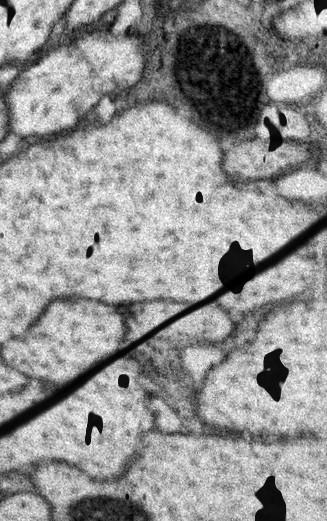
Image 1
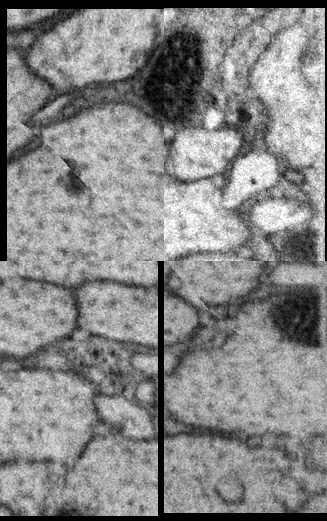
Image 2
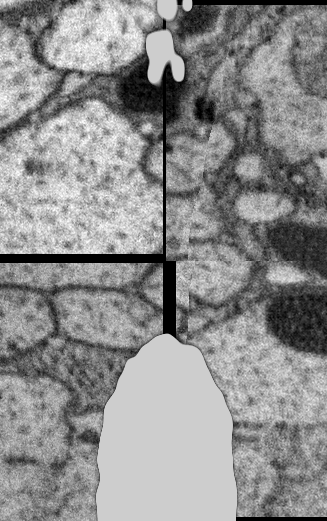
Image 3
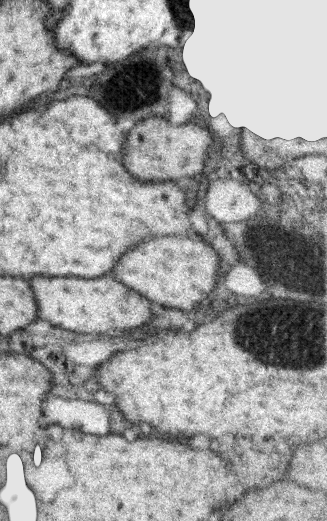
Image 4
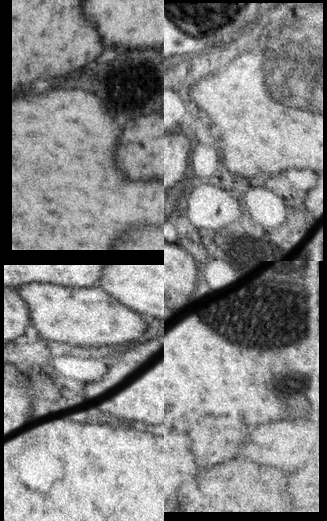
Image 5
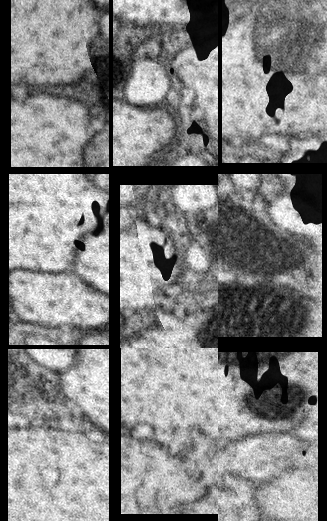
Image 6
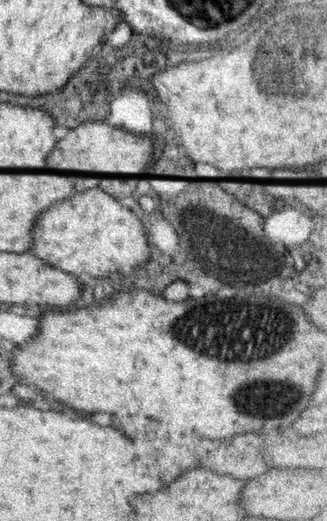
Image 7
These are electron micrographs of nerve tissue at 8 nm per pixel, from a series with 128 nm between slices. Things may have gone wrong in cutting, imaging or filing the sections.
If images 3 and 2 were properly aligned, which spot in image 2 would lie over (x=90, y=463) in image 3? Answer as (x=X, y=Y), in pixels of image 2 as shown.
(x=92, y=454)

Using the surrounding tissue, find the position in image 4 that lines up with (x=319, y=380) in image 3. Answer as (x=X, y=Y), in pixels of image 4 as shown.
(x=306, y=392)

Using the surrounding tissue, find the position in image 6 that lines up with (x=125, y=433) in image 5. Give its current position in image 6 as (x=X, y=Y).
(x=145, y=443)

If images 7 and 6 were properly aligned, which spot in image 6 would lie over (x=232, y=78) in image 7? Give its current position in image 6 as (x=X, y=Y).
(x=231, y=46)

